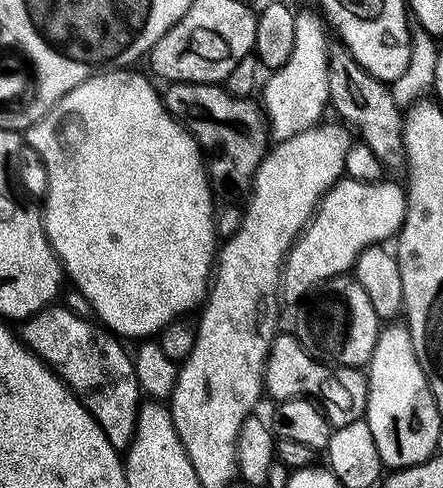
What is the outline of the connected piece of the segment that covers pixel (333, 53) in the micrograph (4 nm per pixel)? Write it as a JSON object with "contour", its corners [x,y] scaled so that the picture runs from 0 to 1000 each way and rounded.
{"contour":[[[749,90],[740,98],[740,205],[747,223],[754,221],[770,234],[765,240],[801,268],[808,283],[808,273],[813,273],[810,289],[819,297],[885,295],[885,338],[878,346],[889,352],[905,346],[905,332],[912,324],[912,244],[905,219],[896,217],[887,205],[883,182],[869,170],[856,168],[842,152],[819,143],[808,131],[808,123],[799,123],[799,115],[790,115],[790,107],[774,90]]]}

